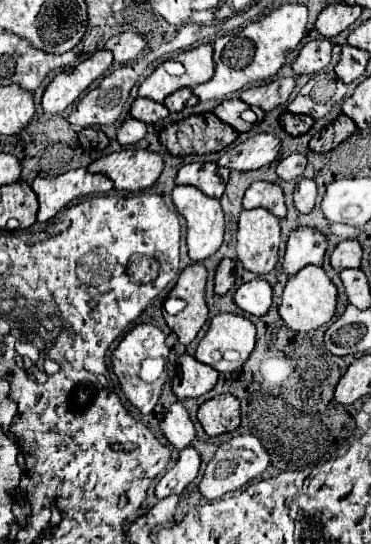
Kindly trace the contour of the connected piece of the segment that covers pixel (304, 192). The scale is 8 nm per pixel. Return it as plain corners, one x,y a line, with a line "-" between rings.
308,178
298,180
298,184
294,188
294,206
296,206
296,210
302,212
302,214
308,214
308,212
312,212
314,202
316,202
316,182
308,180

